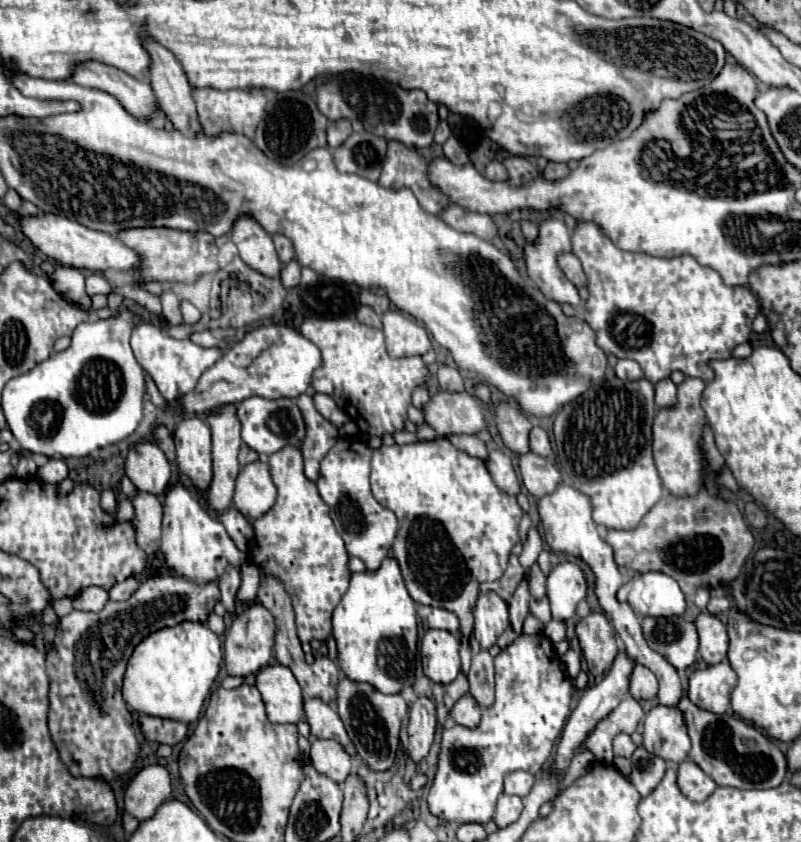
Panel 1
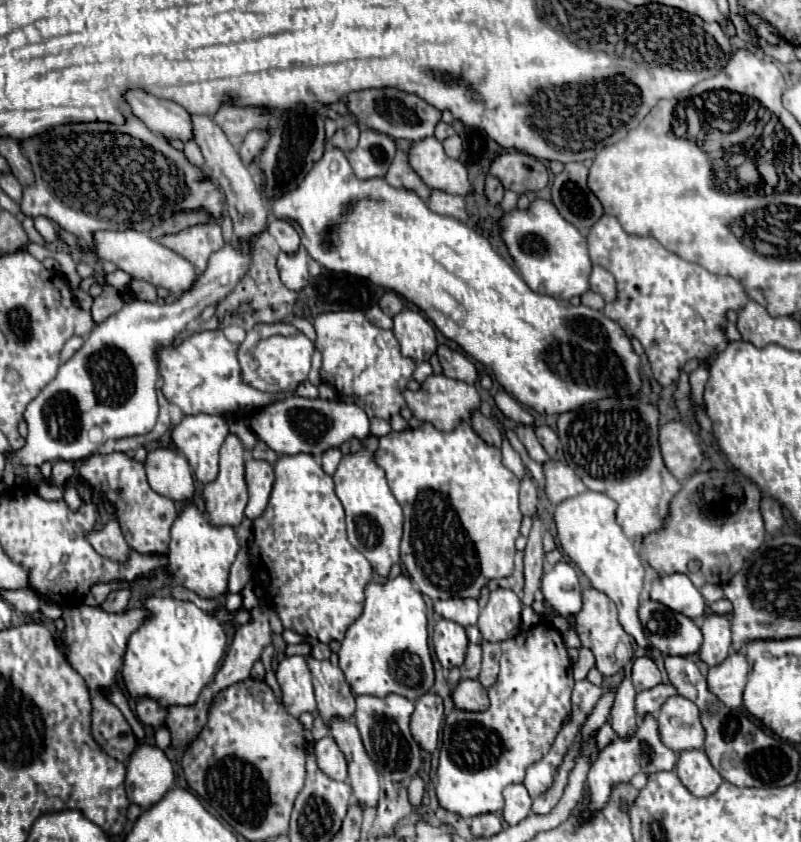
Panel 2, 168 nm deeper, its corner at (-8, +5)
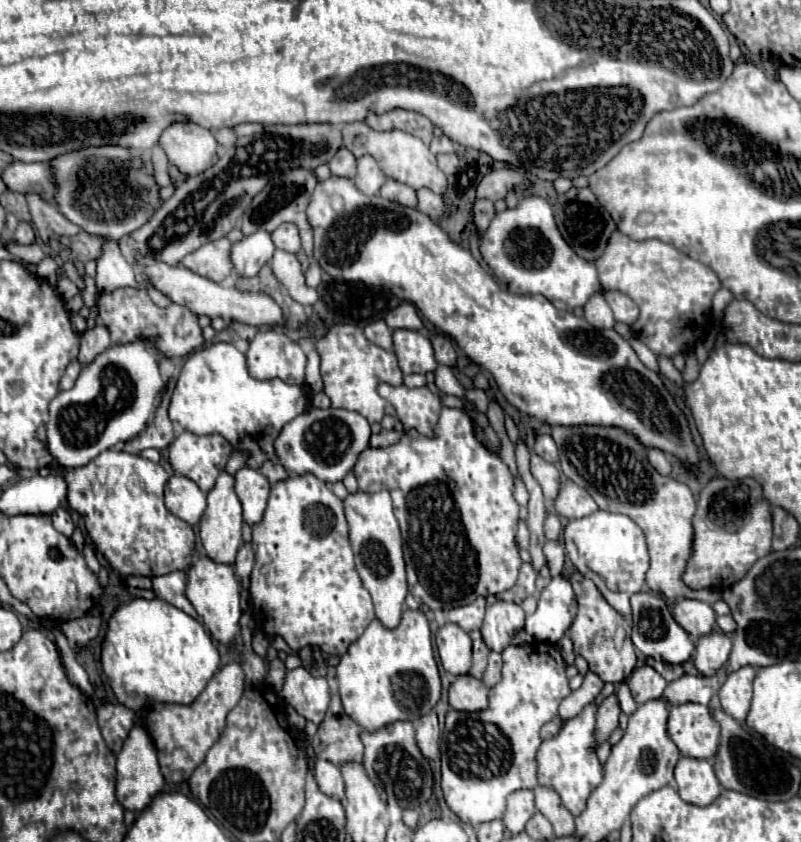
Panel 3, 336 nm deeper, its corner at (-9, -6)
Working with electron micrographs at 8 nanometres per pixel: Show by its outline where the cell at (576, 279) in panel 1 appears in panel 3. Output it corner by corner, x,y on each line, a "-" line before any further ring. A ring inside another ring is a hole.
603,291
603,297
609,303
615,321
621,321
621,323
631,325
637,319
639,309
635,307
635,303
627,295
623,295
619,291

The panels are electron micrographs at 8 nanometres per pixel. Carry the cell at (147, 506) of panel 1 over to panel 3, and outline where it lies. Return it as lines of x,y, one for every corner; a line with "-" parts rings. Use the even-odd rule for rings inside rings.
103,451
87,467
75,471
57,467
57,471
67,479
71,509
85,517
89,537
115,573
157,577
187,567
187,555
195,549
195,535
189,523
165,509
163,487
169,475
159,463
125,451

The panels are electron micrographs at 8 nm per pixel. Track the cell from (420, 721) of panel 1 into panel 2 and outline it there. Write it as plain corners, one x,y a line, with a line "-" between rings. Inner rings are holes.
428,692
416,700
416,710
410,720
410,730
422,750
426,750
426,752
436,750
442,718
444,718
444,710
442,710
440,696

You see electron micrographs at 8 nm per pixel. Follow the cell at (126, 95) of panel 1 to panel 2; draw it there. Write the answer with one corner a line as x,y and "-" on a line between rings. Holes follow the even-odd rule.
130,90
126,94
132,114
142,120
152,132
166,136
168,140
188,142
194,138
190,114
176,102
156,98
144,90

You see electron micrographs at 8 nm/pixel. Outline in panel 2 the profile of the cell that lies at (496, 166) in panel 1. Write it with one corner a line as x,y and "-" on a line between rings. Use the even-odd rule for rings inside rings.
488,176
486,178
486,186
484,186
484,194
486,194
490,204
498,204
502,200
502,196
504,196
504,188
494,176

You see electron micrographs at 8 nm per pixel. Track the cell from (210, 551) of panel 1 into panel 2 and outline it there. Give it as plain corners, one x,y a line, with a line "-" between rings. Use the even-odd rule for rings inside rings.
186,504
172,524
168,570
174,574
178,584
196,592
200,598
220,598
228,594
228,570
236,558
236,552
238,540
234,528
212,526
196,506

